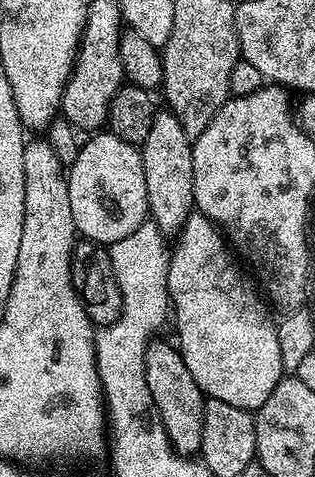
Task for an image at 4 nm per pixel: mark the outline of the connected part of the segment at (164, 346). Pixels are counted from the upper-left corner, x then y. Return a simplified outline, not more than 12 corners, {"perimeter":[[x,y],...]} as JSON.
{"perimeter":[[146,348],[148,390],[170,444],[202,450],[207,397],[181,351]]}

